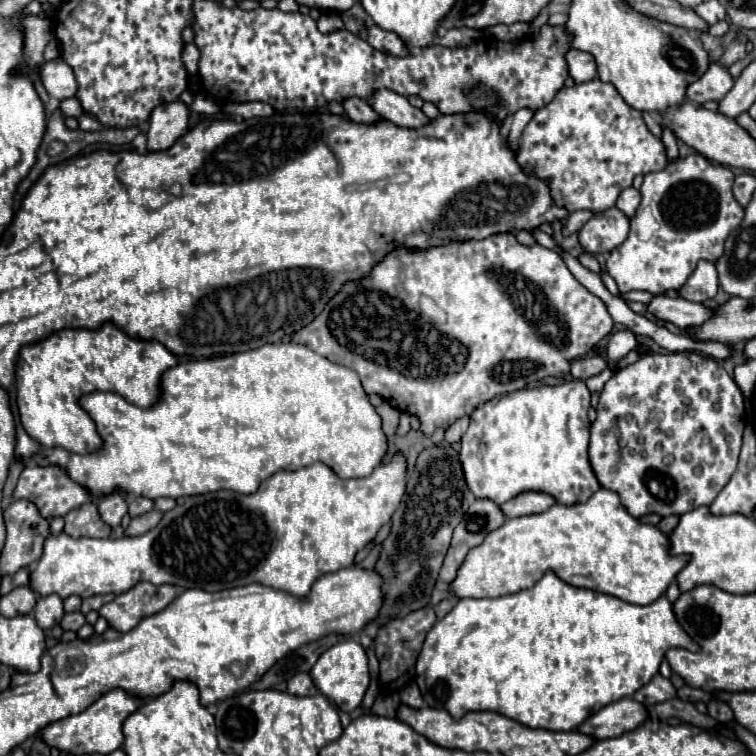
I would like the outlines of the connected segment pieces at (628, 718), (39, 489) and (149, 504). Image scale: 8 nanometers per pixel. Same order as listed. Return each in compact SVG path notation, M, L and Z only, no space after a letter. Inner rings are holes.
M621 699L593 713L575 731L601 741L601 739L611 739L625 731L631 731L641 725L643 719L648 718L646 705L633 701L633 699Z
M37 465L23 469L13 497L35 503L45 519L65 517L73 507L91 499L89 491L75 485L59 467Z
M133 497L129 499L129 515L131 517L139 517L143 513L149 513L153 509L153 501L145 499L145 497Z

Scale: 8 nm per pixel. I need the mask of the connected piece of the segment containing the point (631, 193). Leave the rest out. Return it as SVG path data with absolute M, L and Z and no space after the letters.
M635 187L625 189L625 191L619 195L619 199L617 199L617 207L619 207L627 217L631 217L631 215L637 211L639 203L641 203L641 193L639 193Z

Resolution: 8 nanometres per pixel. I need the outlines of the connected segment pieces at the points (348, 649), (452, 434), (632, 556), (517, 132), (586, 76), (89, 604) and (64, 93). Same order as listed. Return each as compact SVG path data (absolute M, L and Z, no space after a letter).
M343 639L339 643L335 643L333 647L329 647L319 661L313 665L311 669L313 681L317 683L317 689L327 695L341 711L353 711L361 705L363 695L369 687L369 665L367 665L367 653L361 647L361 643L353 641L353 639Z
M469 417L457 419L457 423L453 423L453 425L445 431L445 441L447 441L449 445L457 443L457 441L461 439L461 435L467 431L467 425L469 425Z
M599 489L585 503L569 507L555 503L543 513L507 519L481 545L469 551L447 589L457 599L501 597L529 589L545 571L553 571L573 587L645 605L665 595L667 585L685 563L685 555L669 555L667 535L655 525L643 525L633 519L621 505L617 493Z
M519 109L515 115L513 115L513 123L511 123L511 129L509 129L509 147L511 149L517 149L517 143L519 143L519 137L523 133L523 129L527 127L527 123L533 119L533 111L531 109Z
M569 49L565 53L565 61L569 65L569 75L573 77L575 83L587 83L587 81L593 81L597 77L595 59L589 53Z
M112 593L105 595L96 595L87 599L83 599L80 611L86 615L92 610L98 611L104 604L113 601L115 595Z
M61 59L45 61L39 69L41 83L45 91L55 99L67 99L75 97L77 93L77 81L69 65L65 65Z

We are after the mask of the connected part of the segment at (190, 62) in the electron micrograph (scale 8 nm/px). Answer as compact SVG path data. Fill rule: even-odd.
M187 43L185 49L183 49L183 63L185 63L185 69L187 69L191 75L197 73L199 57L201 57L201 53L199 53L197 45L195 45L195 43Z

